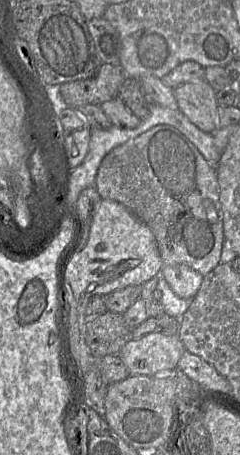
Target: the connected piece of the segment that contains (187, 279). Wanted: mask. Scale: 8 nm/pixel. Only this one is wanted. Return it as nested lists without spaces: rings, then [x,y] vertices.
[[[164,265],[161,275],[181,298],[193,298],[203,281],[203,275],[187,265]]]

